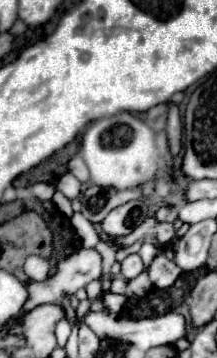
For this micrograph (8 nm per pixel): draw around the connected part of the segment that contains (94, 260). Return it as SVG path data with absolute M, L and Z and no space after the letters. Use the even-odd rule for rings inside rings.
M81 249L63 259L53 277L41 283L31 281L27 285L29 301L23 311L29 311L43 303L57 303L63 295L73 295L93 279L101 277L101 255L95 249Z

